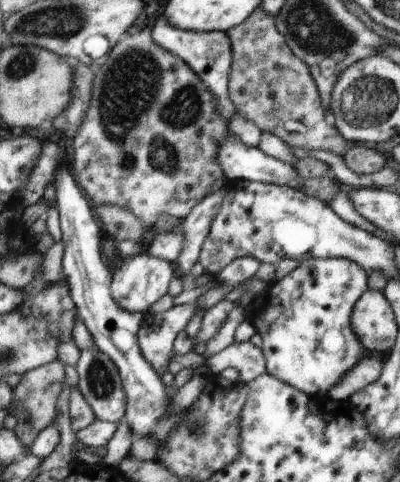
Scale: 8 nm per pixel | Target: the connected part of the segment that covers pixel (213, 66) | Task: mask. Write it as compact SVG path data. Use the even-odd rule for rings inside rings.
M163 18L163 22L155 24L152 29L153 40L157 46L161 46L163 50L175 54L177 58L181 58L195 74L201 76L201 80L205 82L206 88L213 94L213 98L217 100L217 112L223 118L223 122L231 122L235 107L231 102L228 91L228 78L232 65L233 50L231 48L231 40L227 36L226 31L197 31L197 30L179 30L167 24L167 20Z

